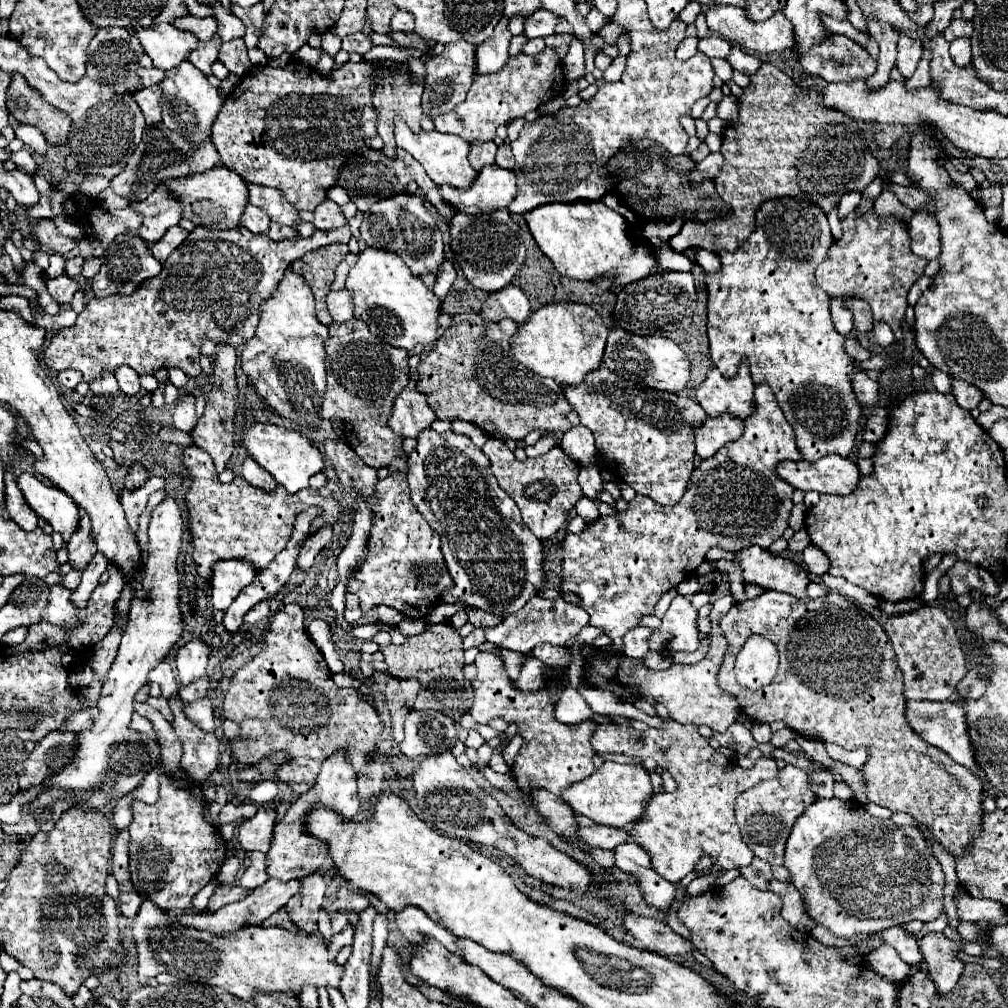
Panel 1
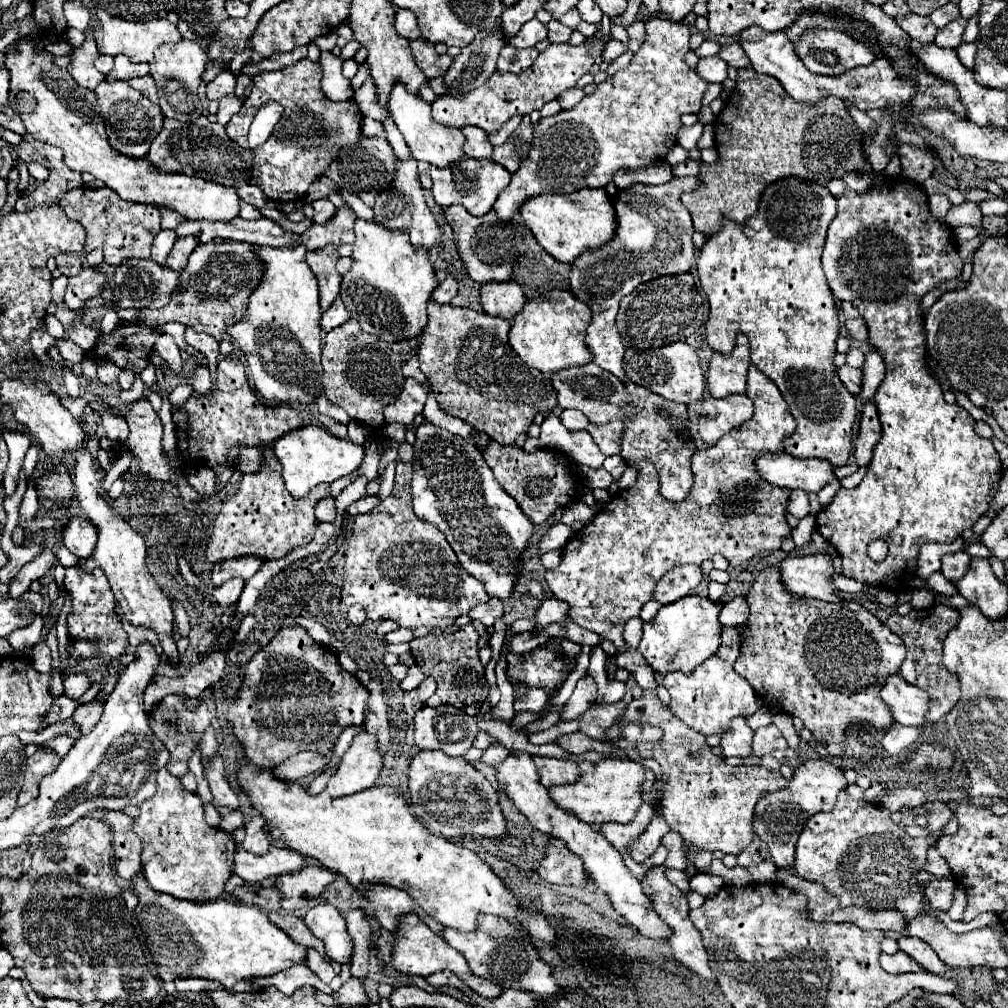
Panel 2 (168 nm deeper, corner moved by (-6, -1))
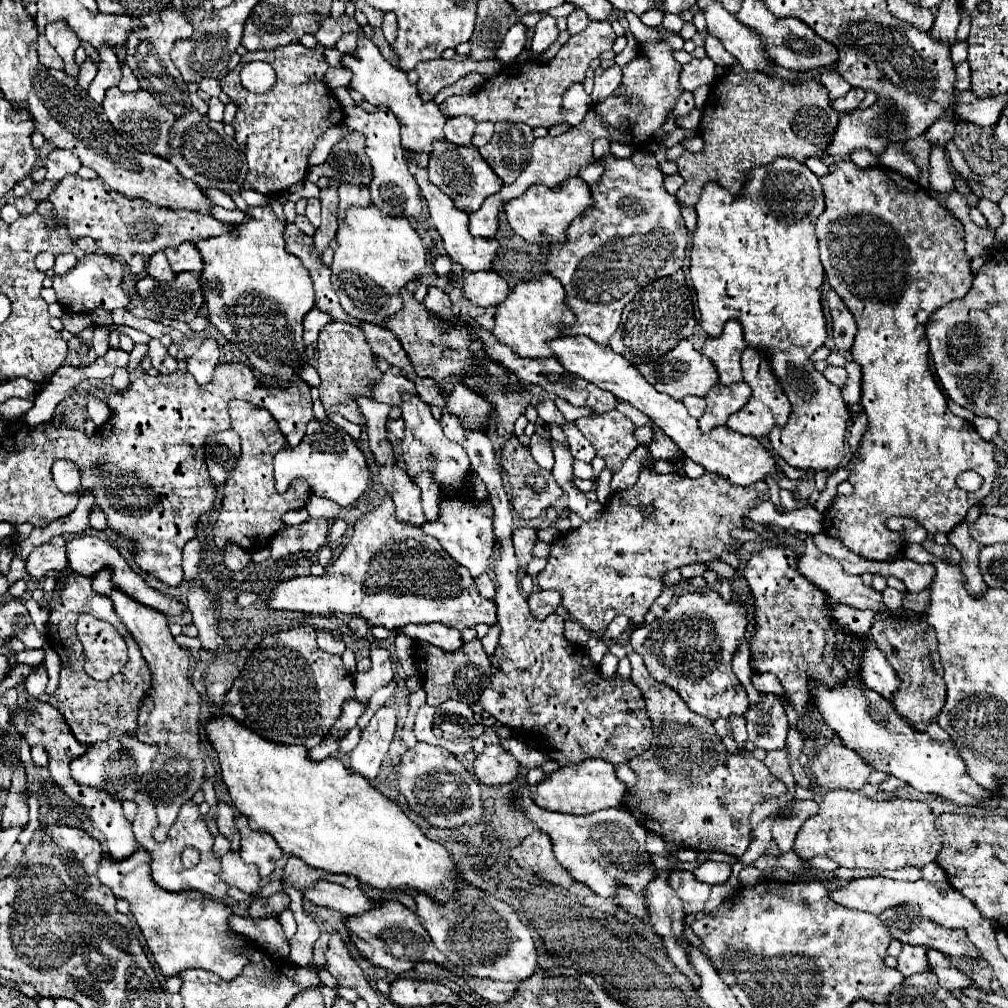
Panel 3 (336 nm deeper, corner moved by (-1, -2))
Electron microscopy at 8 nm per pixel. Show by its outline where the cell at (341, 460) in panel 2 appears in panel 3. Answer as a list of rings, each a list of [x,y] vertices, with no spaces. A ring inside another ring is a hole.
[[[311,420],[309,430],[313,432],[313,440],[311,440],[311,432],[309,432],[297,448],[277,452],[277,456],[275,456],[277,490],[283,494],[295,478],[303,478],[303,480],[307,480],[307,484],[311,486],[311,492],[315,496],[333,500],[335,504],[339,504],[343,508],[351,506],[353,502],[357,502],[361,498],[361,494],[371,484],[371,472],[369,472],[365,454],[359,450],[357,442],[333,422]]]

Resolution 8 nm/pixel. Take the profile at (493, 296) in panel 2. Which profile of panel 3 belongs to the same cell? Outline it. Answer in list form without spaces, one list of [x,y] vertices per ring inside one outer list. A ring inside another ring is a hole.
[[[463,270],[463,296],[477,306],[497,306],[509,294],[507,282],[493,270],[467,272]]]

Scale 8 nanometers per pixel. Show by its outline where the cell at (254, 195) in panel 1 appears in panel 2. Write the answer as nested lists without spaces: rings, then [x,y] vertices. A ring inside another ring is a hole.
[[[166,117],[164,127],[152,141],[152,147],[144,159],[148,159],[148,163],[152,163],[160,171],[184,173],[190,177],[206,179],[206,181],[232,185],[238,189],[240,199],[254,205],[256,209],[276,207],[276,203],[268,201],[264,191],[260,191],[260,187],[252,183],[252,173],[250,173],[252,171],[252,155],[250,155],[250,151],[236,147],[236,143],[232,143],[230,137],[226,135],[224,127],[210,117],[198,117],[196,123],[182,123],[182,121]]]

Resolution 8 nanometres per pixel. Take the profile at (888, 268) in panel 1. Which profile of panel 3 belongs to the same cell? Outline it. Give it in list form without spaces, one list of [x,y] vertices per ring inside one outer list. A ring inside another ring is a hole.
[[[841,160],[829,166],[829,174],[819,178],[823,184],[823,194],[825,194],[825,212],[817,218],[815,222],[815,234],[819,240],[819,252],[821,252],[821,262],[825,266],[825,274],[829,280],[829,286],[841,296],[841,300],[847,304],[847,308],[851,310],[855,322],[857,322],[857,336],[851,348],[851,358],[853,362],[857,362],[861,366],[863,378],[861,378],[861,404],[863,404],[863,412],[867,416],[867,432],[861,436],[861,444],[857,448],[857,456],[853,458],[851,466],[849,466],[849,482],[855,488],[851,496],[837,496],[835,502],[831,504],[831,508],[825,514],[825,532],[829,536],[839,538],[851,552],[855,552],[861,558],[867,560],[887,560],[899,554],[901,546],[903,546],[903,536],[899,532],[893,532],[887,528],[887,518],[891,516],[911,516],[915,520],[919,520],[919,524],[929,532],[943,532],[949,534],[955,524],[959,524],[967,510],[975,504],[981,502],[993,488],[993,480],[995,480],[995,472],[999,468],[999,464],[995,462],[995,444],[985,442],[977,430],[971,426],[971,422],[955,416],[949,408],[947,408],[947,400],[943,396],[943,392],[937,388],[937,382],[931,374],[929,368],[929,344],[927,344],[927,336],[925,336],[925,324],[931,316],[931,312],[935,312],[937,308],[941,308],[943,304],[955,300],[955,298],[963,298],[969,290],[971,290],[971,282],[973,282],[973,274],[971,274],[971,260],[965,254],[965,240],[963,240],[963,224],[961,220],[957,220],[947,208],[943,208],[935,198],[929,196],[929,192],[925,188],[921,188],[917,182],[907,180],[905,176],[901,176],[899,172],[893,172],[885,166],[871,166],[871,168],[857,168],[851,160]],[[963,470],[973,470],[983,478],[983,484],[977,492],[965,492],[961,488],[957,488],[955,478],[957,474],[961,474]]]

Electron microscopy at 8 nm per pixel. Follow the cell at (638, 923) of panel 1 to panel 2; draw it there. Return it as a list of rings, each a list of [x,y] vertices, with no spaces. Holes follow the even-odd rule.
[[[512,751],[498,767],[496,779],[502,787],[502,791],[514,801],[514,805],[520,809],[520,813],[526,815],[526,819],[532,823],[532,827],[536,827],[538,831],[554,837],[554,839],[562,839],[566,843],[566,847],[578,855],[584,863],[586,873],[596,881],[596,885],[610,897],[614,909],[618,915],[622,915],[632,927],[636,927],[644,937],[650,937],[654,941],[666,941],[670,935],[670,927],[658,917],[658,913],[652,909],[652,903],[648,901],[648,897],[642,893],[642,885],[640,881],[628,871],[628,867],[624,865],[624,859],[620,855],[620,851],[608,843],[608,839],[598,833],[594,829],[594,825],[584,823],[580,819],[576,819],[576,815],[572,815],[570,811],[564,811],[562,807],[558,807],[552,797],[548,795],[548,787],[544,787],[538,779],[538,771],[536,765],[532,761],[530,753],[524,751]]]

